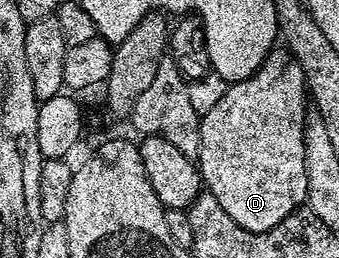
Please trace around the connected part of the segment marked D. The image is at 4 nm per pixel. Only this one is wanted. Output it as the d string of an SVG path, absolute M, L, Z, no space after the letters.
M274 48L251 77L224 89L213 107L201 114L201 143L195 161L204 189L219 200L223 212L239 228L267 232L302 209L307 199L303 68L288 50Z

